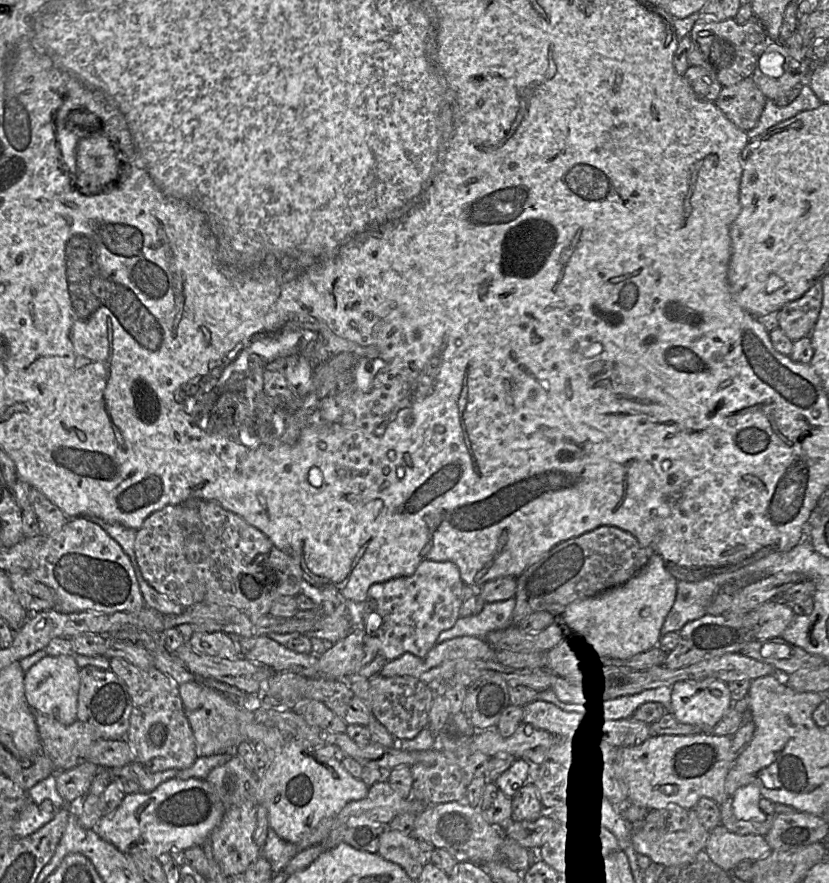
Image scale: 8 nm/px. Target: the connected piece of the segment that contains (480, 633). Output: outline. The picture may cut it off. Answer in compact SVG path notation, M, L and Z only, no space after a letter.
M515 598L485 603L482 611L467 617L459 617L454 626L442 631L437 643L461 636L485 638L488 634L503 631L512 626Z

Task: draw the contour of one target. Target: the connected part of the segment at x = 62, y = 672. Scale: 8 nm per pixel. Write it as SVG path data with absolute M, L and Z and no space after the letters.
M46 655L25 672L24 687L28 705L33 711L51 716L64 725L73 724L77 720L79 671L74 655Z

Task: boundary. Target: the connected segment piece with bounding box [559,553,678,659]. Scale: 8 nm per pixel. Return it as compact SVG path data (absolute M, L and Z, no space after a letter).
M654 553L647 564L625 584L570 603L559 617L565 639L579 644L590 652L616 659L629 659L657 646L661 627L675 601L677 582L678 580L665 568L662 557Z

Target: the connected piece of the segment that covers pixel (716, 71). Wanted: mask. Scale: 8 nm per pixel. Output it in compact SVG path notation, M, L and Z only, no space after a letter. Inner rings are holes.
M704 13L693 25L689 36L692 40L689 63L711 72L722 88L750 78L770 42L763 25L756 19L740 25L734 19L720 21L704 16Z

